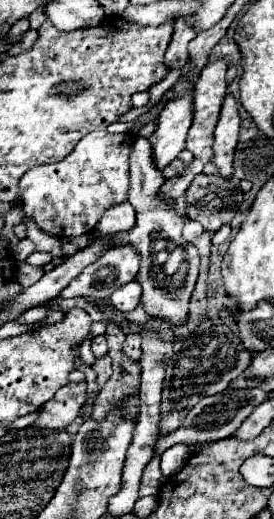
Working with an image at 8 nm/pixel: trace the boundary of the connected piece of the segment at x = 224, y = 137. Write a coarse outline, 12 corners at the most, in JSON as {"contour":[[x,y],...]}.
{"contour":[[226,95],[214,133],[214,161],[224,179],[234,173],[238,105]]}

